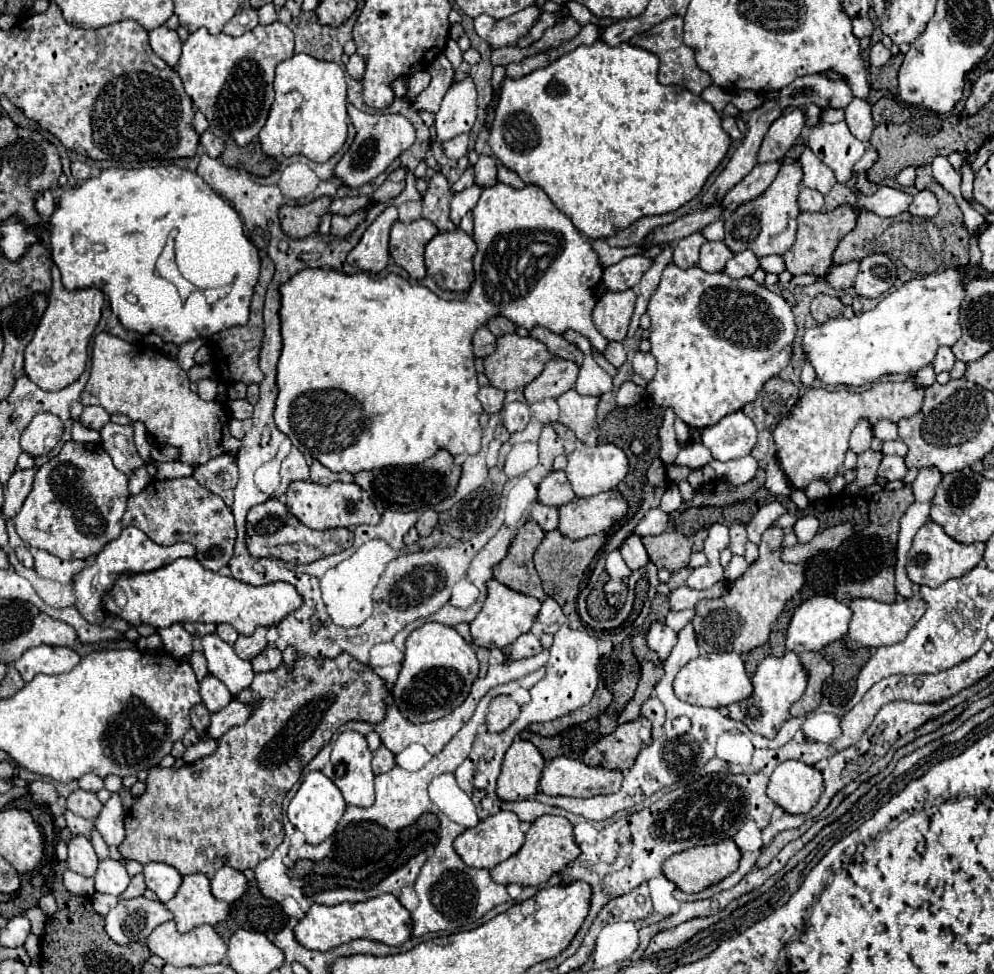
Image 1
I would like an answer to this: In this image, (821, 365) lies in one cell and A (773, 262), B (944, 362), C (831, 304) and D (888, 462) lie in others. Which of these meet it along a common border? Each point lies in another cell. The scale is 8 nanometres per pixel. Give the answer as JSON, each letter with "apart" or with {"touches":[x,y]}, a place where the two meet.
{"A":"apart","B":{"touches":[936,351]},"C":{"touches":[835,316]},"D":"apart"}

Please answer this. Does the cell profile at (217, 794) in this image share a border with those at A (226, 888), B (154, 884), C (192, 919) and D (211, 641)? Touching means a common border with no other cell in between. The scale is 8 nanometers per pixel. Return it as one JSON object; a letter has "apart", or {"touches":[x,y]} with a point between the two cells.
{"A":{"touches":[228,866]},"B":{"touches":[166,864]},"C":{"touches":[197,872]},"D":{"touches":[247,686]}}

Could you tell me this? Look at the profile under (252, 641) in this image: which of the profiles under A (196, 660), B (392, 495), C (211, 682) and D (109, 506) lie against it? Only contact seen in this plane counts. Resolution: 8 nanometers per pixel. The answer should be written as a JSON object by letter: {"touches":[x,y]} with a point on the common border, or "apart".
{"A":"apart","B":"apart","C":"apart","D":"apart"}

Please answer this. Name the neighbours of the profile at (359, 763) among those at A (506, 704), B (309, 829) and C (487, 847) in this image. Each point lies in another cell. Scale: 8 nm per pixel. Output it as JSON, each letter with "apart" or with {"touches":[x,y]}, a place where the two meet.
{"A":"apart","B":{"touches":[335,785]},"C":"apart"}

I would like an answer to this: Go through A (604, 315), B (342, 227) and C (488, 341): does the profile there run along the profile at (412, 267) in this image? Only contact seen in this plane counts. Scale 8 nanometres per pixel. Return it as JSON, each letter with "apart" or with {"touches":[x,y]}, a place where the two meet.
{"A":"apart","B":"apart","C":"apart"}

